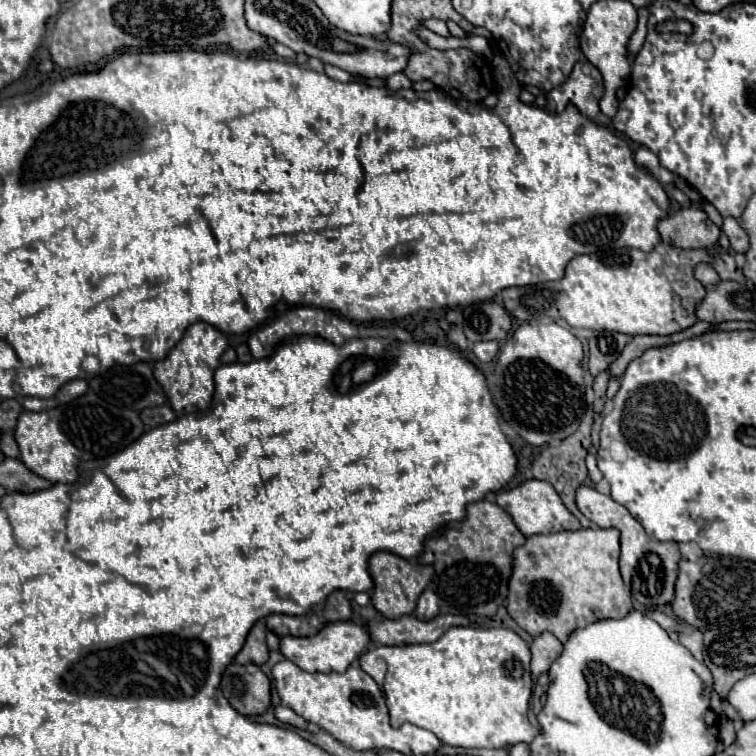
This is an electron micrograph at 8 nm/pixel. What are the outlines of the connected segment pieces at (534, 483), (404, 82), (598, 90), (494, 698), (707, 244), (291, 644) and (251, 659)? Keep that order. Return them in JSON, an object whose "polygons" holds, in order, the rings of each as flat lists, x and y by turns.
{"polygons":[[[524,480,522,484,508,488,508,490,500,490,496,494,496,502,498,506,502,506,516,522,518,530,524,536,532,536,532,534,550,534,550,532,558,532,558,530,576,530,580,528,580,522,574,518,574,514,570,514,566,510,566,506,562,504,558,492,554,490,554,486,546,480]],[[402,72,388,78,388,90,400,90,400,88,410,88,410,86,412,86,412,82]],[[580,60,570,78,556,90,550,92,550,98,556,102,556,112,562,112,568,104,574,104,580,114,594,120,600,114,600,100,604,96,602,74,588,60]],[[450,628,442,638,430,644,372,646,360,666,384,690,390,710,390,724,398,728,404,722,434,732,448,746,464,748,504,748,508,744,532,742,538,730,528,720,528,702,532,694,530,650,528,644,506,628]],[[700,200,662,218,658,232,664,242,678,248,714,248,720,236,720,228,708,218]],[[338,620,326,624,316,636,286,636,280,640,280,652,292,660,294,664,302,666,306,672,346,672,348,666,358,660,368,646,372,644,370,630,364,624,354,624,352,620]],[[258,620,252,626,252,630,250,630,244,648,238,652,236,662,238,664,256,664,256,666,262,666,268,660,268,648,266,648,266,638,264,636,266,636,264,620]]]}

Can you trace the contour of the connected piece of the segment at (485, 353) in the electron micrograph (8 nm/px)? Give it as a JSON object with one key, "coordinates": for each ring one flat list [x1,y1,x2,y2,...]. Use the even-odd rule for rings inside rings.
{"coordinates":[[476,342,472,346,472,352,480,362,492,362,498,354,498,342]]}

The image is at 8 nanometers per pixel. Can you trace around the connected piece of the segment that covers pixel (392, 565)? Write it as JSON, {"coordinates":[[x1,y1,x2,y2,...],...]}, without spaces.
{"coordinates":[[376,552,370,558,370,576,374,580,374,590,372,590,372,606,382,612,386,618,400,618,404,614,410,614,416,606,418,596,426,588,430,576,432,576,430,566,418,566,410,560,404,560,392,552]]}

